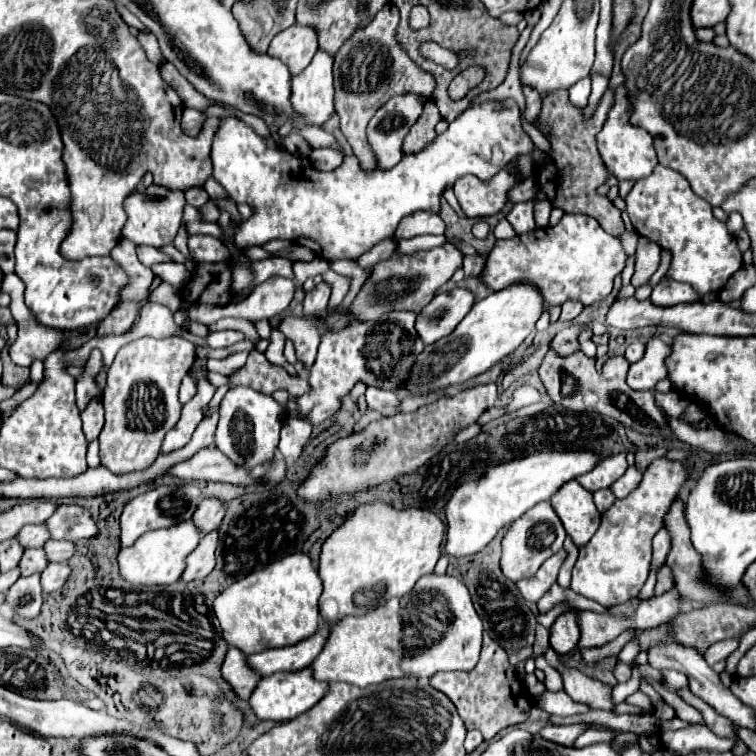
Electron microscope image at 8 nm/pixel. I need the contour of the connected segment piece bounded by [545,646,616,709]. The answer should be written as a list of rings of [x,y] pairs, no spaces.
[[[548,647],[548,653],[545,654],[545,659],[560,671],[562,679],[564,679],[564,691],[576,701],[576,703],[584,703],[590,709],[614,709],[616,703],[612,701],[612,687],[592,679],[588,675],[584,675],[582,671],[566,665],[564,661],[560,661],[558,655],[554,655],[552,647]]]

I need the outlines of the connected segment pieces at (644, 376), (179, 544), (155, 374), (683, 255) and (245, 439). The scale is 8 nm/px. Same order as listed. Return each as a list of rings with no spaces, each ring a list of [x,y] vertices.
[[[650,339],[646,345],[646,353],[638,363],[630,365],[630,373],[626,383],[632,389],[654,389],[654,385],[668,377],[666,371],[666,355],[670,355],[670,345],[660,339]]]
[[[182,521],[178,525],[148,531],[142,535],[132,547],[126,547],[118,555],[120,575],[134,585],[170,585],[176,583],[182,577],[182,571],[186,569],[186,557],[196,549],[200,543],[202,533],[194,525],[194,521]]]
[[[142,337],[138,341],[128,343],[122,347],[108,369],[108,381],[102,393],[102,403],[106,409],[106,425],[100,433],[100,463],[106,465],[112,473],[132,473],[142,471],[154,463],[154,459],[160,453],[160,445],[164,435],[178,423],[180,419],[180,401],[178,401],[178,389],[182,383],[182,377],[188,371],[188,365],[194,363],[194,345],[188,343],[182,337],[170,337],[170,339],[152,339]]]
[[[656,165],[650,177],[638,179],[626,195],[628,217],[638,235],[654,241],[670,251],[670,267],[666,277],[690,283],[698,293],[716,293],[726,279],[742,267],[742,255],[736,237],[728,233],[726,225],[712,215],[712,205],[698,197],[686,177],[678,171]]]
[[[232,387],[222,403],[220,403],[220,423],[216,429],[216,447],[228,455],[234,463],[246,465],[248,469],[254,469],[260,463],[266,463],[274,457],[274,451],[278,447],[278,437],[282,429],[282,421],[286,421],[286,411],[264,393],[254,391],[252,387]]]

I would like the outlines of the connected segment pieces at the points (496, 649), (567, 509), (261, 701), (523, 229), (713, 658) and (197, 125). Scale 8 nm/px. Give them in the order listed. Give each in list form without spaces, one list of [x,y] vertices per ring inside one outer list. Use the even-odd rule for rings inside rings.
[[[486,633],[482,655],[474,671],[462,673],[438,673],[430,679],[430,685],[444,695],[450,697],[450,701],[456,705],[460,717],[466,723],[466,729],[478,729],[486,741],[490,741],[498,731],[510,725],[518,725],[528,719],[528,711],[532,709],[532,701],[524,685],[518,681],[514,667],[508,663],[506,651]],[[524,695],[524,699],[522,699]]]
[[[568,481],[550,501],[562,519],[568,537],[576,547],[584,547],[600,525],[600,513],[592,501],[592,493],[578,481]]]
[[[304,667],[300,671],[274,673],[274,675],[264,677],[258,683],[258,687],[254,689],[254,693],[250,697],[250,705],[252,705],[254,713],[258,715],[258,719],[288,721],[288,719],[302,715],[310,707],[314,707],[324,697],[326,691],[328,691],[328,683],[318,683],[318,679],[314,679],[314,675],[310,675],[310,667]]]
[[[534,201],[516,203],[510,209],[510,213],[506,215],[506,219],[512,225],[512,229],[516,231],[516,235],[522,235],[522,233],[528,233],[528,231],[534,231],[536,229],[534,217],[532,217],[532,207],[534,207]]]
[[[732,637],[732,639],[724,639],[724,641],[714,643],[714,645],[706,651],[706,663],[714,665],[714,663],[726,659],[734,649],[738,649],[738,643],[740,643],[740,637]]]
[[[186,109],[186,111],[183,112],[181,120],[182,131],[184,131],[186,135],[190,135],[190,137],[196,137],[196,135],[200,133],[204,121],[206,121],[206,115],[204,115],[202,111]]]

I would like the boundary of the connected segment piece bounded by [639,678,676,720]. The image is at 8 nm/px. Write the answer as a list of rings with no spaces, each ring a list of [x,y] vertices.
[[[643,678],[640,680],[640,691],[647,693],[656,708],[654,715],[659,719],[671,719],[676,716],[675,710],[669,706],[663,698],[653,689],[651,685],[645,682]]]

